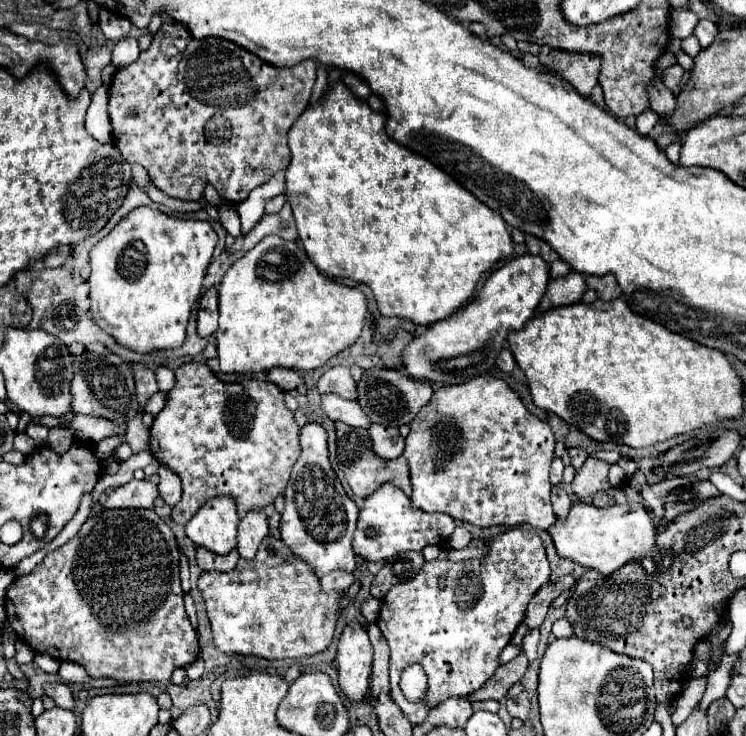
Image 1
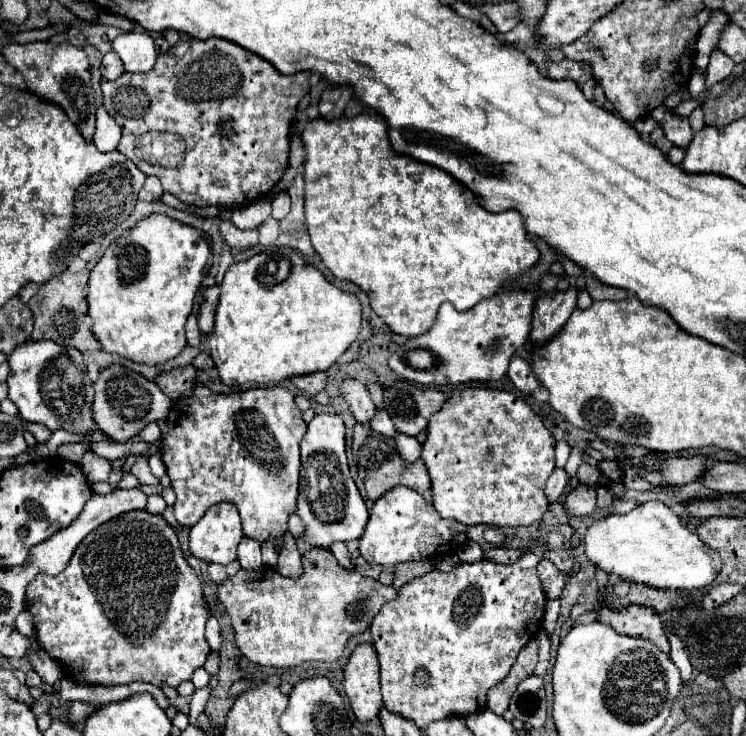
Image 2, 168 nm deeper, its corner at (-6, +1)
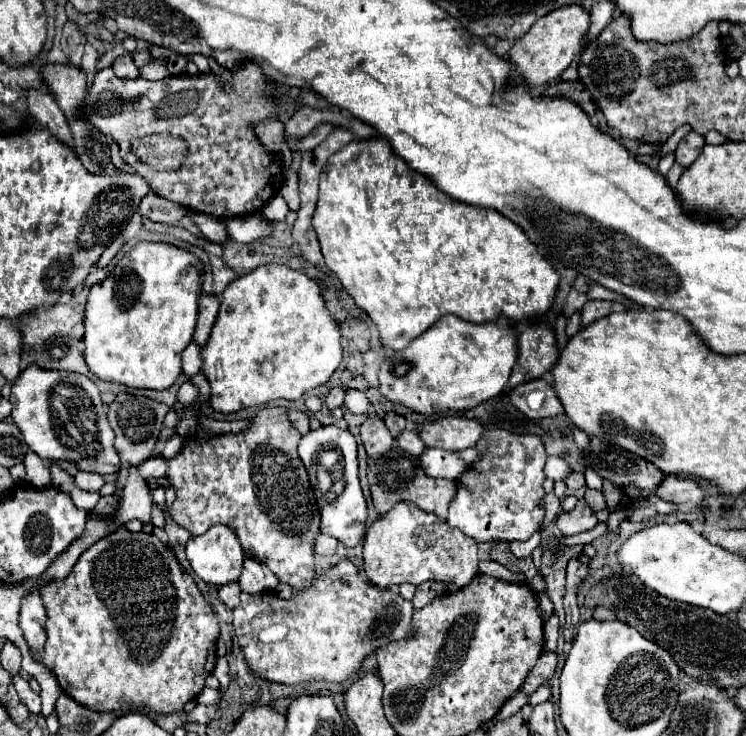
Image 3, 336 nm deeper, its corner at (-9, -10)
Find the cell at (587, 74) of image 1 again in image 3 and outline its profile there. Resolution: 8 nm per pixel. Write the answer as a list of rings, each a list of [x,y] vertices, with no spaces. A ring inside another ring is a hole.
[[[560,81],[556,85],[550,85],[550,87],[546,87],[544,97],[566,97],[566,99],[574,101],[576,105],[580,105],[586,115],[592,115],[596,109],[596,105],[594,105],[594,101],[592,101],[592,97],[586,91],[582,81],[572,81],[572,83]]]

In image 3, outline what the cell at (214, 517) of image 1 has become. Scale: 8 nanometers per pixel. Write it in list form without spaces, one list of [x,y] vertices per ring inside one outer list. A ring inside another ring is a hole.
[[[214,525],[200,537],[190,537],[186,557],[194,573],[216,587],[238,581],[244,563],[236,533],[224,525]]]

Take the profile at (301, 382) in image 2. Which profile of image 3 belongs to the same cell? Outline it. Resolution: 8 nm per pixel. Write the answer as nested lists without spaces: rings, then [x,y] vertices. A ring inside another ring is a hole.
[[[334,387],[334,389],[328,393],[328,397],[324,399],[326,407],[328,407],[328,409],[342,407],[342,403],[344,403],[344,393],[346,393],[346,389],[344,389],[344,387]]]

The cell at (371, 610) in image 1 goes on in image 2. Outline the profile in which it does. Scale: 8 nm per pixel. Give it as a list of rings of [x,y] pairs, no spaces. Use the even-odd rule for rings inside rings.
[[[311,548],[305,554],[301,554],[301,560],[303,574],[297,578],[275,576],[273,568],[259,568],[251,572],[245,572],[241,568],[235,576],[231,576],[231,580],[225,580],[217,588],[217,598],[231,618],[235,644],[241,650],[241,654],[255,664],[291,668],[309,660],[333,662],[343,654],[349,636],[367,630],[379,608],[397,596],[397,590],[393,586],[383,586],[379,580],[365,578],[355,572],[349,574],[347,570],[343,570],[337,564],[331,550]]]

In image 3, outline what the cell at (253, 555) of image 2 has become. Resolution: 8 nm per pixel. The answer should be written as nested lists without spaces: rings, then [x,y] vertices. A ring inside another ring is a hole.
[[[256,559],[244,561],[244,571],[238,579],[238,585],[244,593],[250,593],[250,595],[264,591],[264,571],[262,571],[262,565]]]

